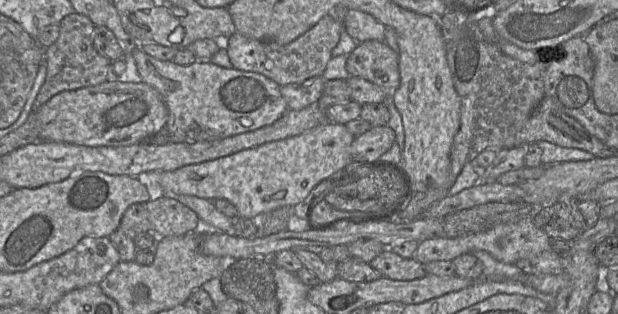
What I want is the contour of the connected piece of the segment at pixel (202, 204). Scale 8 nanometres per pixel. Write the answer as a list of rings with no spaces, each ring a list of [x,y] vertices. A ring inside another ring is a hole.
[[[178,195],[175,198],[197,214],[201,221],[201,232],[234,233],[233,219],[220,212],[213,201],[191,195]]]

